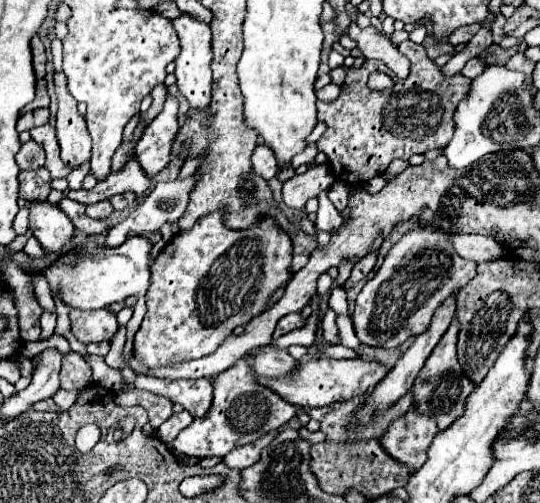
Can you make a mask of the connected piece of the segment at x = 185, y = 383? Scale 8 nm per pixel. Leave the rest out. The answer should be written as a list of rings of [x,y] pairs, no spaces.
[[[136,377],[136,387],[162,395],[172,403],[180,403],[192,417],[204,417],[212,403],[212,385],[208,379],[158,379],[158,377]]]

